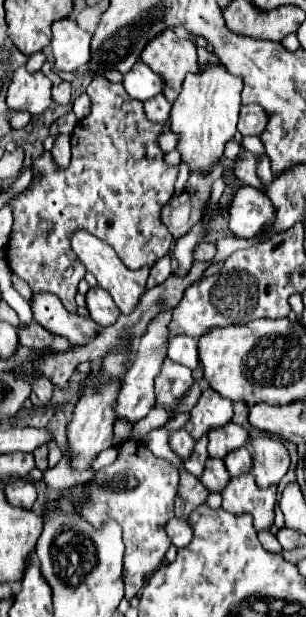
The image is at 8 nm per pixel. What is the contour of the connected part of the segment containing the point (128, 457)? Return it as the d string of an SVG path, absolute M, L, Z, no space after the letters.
M124 441L118 447L118 459L100 469L90 485L90 503L84 501L80 513L94 527L102 527L108 519L114 519L124 531L124 575L122 581L126 585L126 599L136 597L144 585L144 579L154 573L166 549L170 547L170 539L164 533L164 525L174 517L174 497L178 493L178 469L166 461L152 455L152 451L142 441Z

